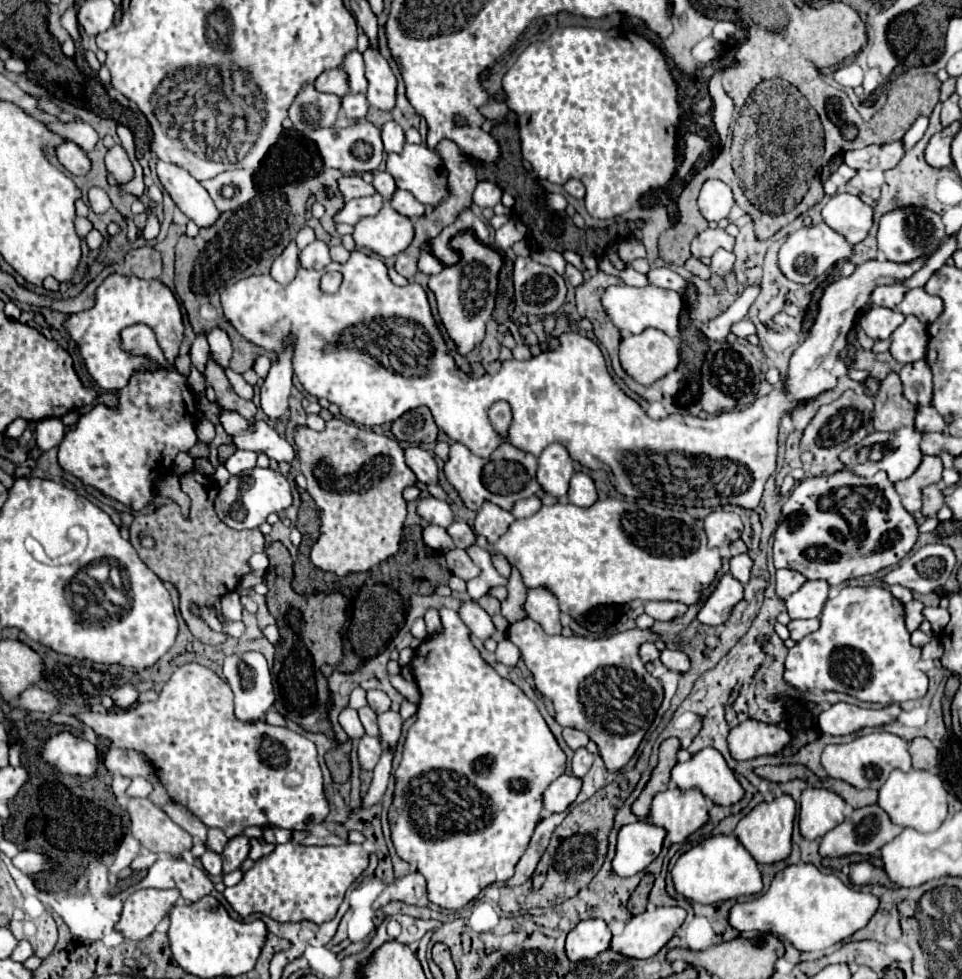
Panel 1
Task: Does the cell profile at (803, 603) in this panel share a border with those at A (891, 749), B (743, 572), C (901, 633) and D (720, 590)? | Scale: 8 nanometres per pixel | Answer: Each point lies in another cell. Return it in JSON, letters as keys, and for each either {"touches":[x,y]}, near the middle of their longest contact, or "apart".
{"A":"apart","B":"apart","C":{"touches":[823,607]},"D":"apart"}

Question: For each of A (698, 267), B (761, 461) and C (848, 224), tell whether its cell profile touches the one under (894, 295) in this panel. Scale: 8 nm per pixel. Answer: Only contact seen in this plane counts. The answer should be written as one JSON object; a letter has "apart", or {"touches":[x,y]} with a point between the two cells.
{"A":"apart","B":{"touches":[883,284]},"C":"apart"}

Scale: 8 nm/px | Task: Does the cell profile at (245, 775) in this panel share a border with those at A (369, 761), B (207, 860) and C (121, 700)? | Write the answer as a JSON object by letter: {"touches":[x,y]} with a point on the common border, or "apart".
{"A":"apart","B":"apart","C":{"touches":[126,708]}}

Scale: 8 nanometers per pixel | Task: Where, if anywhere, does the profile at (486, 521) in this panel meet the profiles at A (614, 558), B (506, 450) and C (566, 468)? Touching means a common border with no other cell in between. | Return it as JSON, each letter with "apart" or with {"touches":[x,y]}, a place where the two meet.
{"A":{"touches":[498,538]},"B":{"touches":[495,504]},"C":"apart"}

